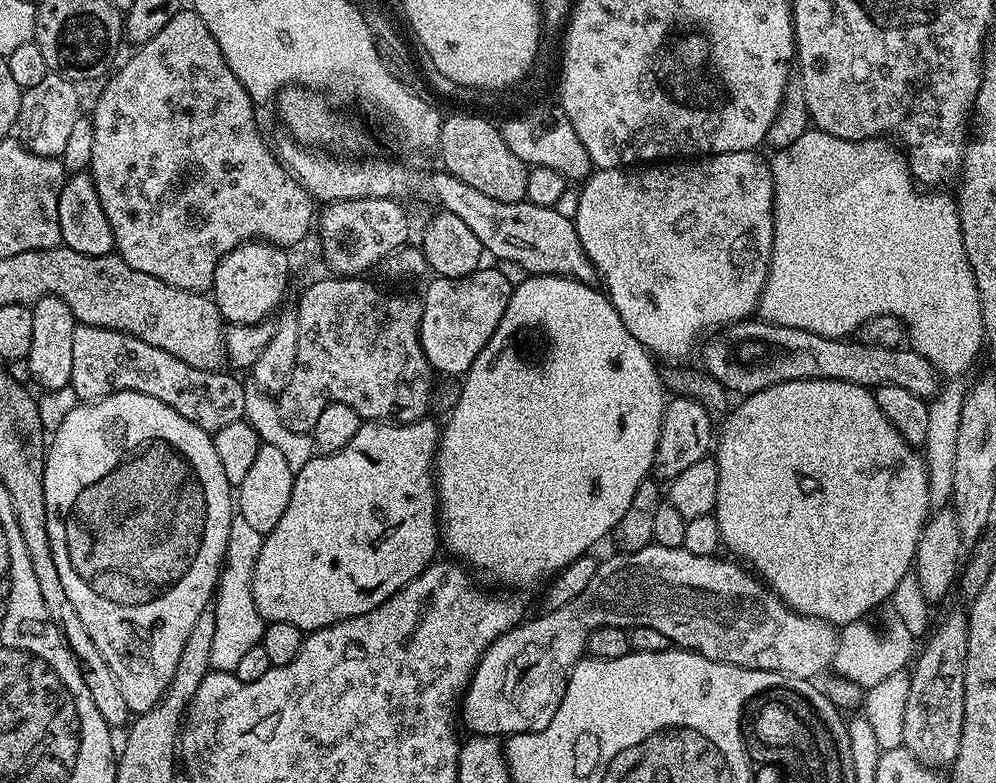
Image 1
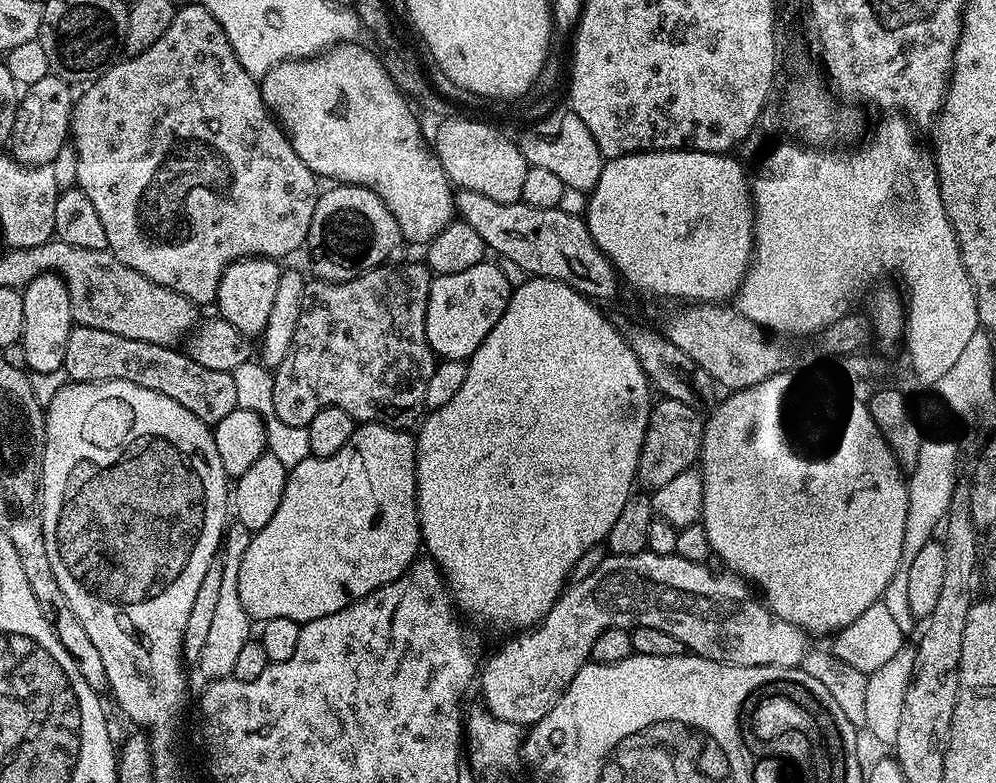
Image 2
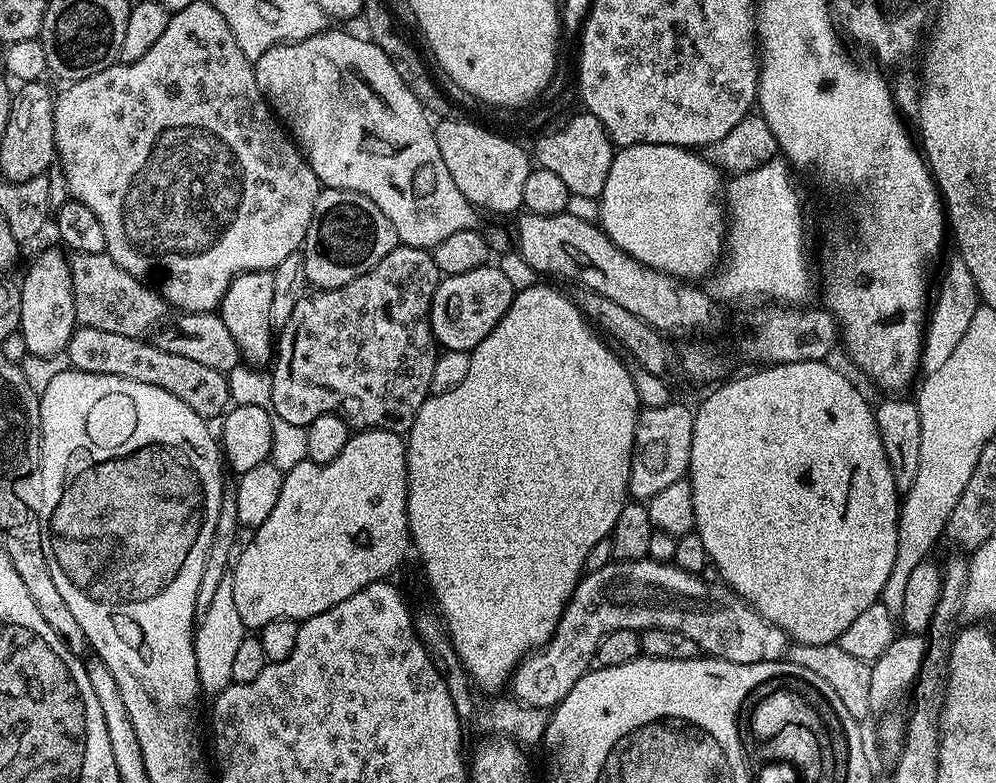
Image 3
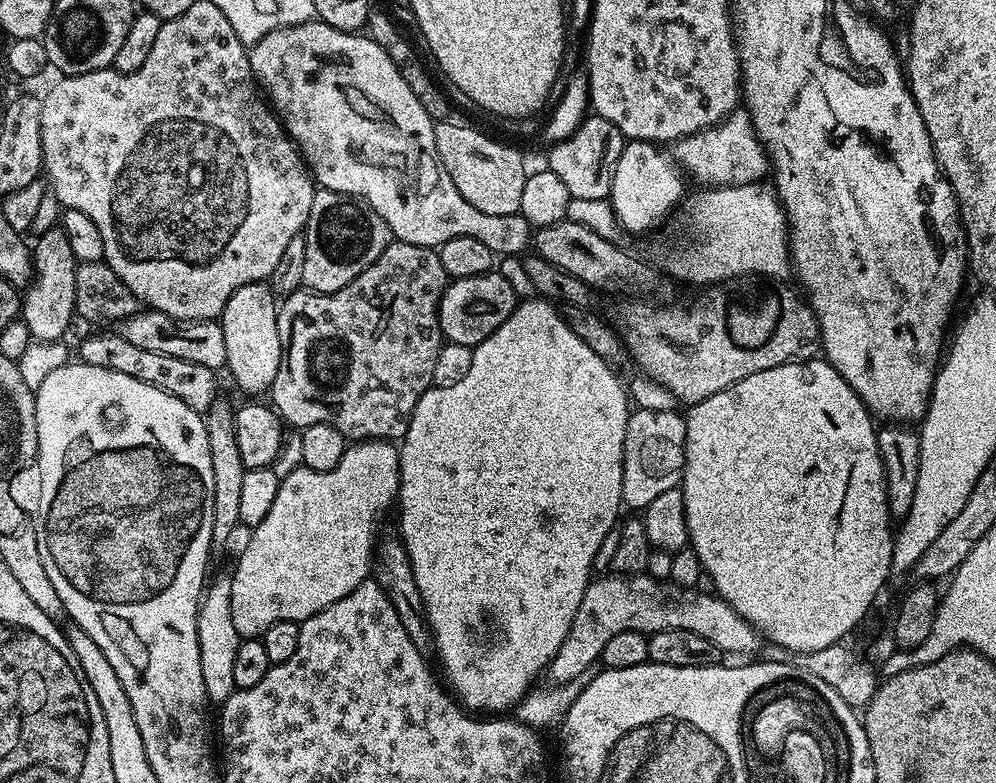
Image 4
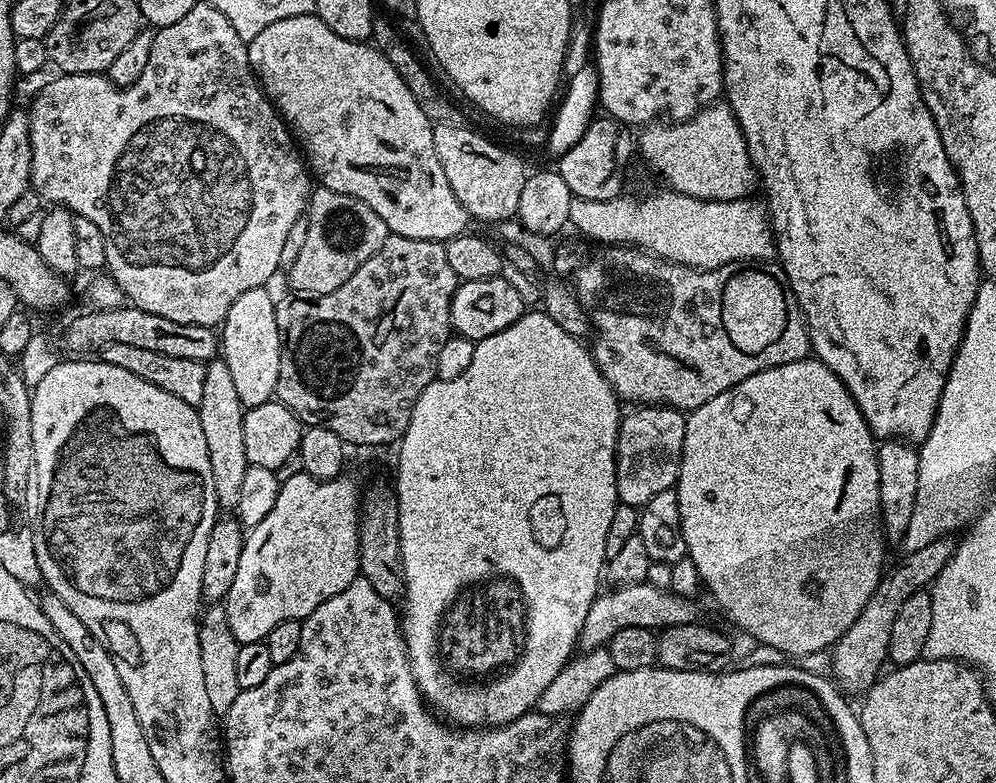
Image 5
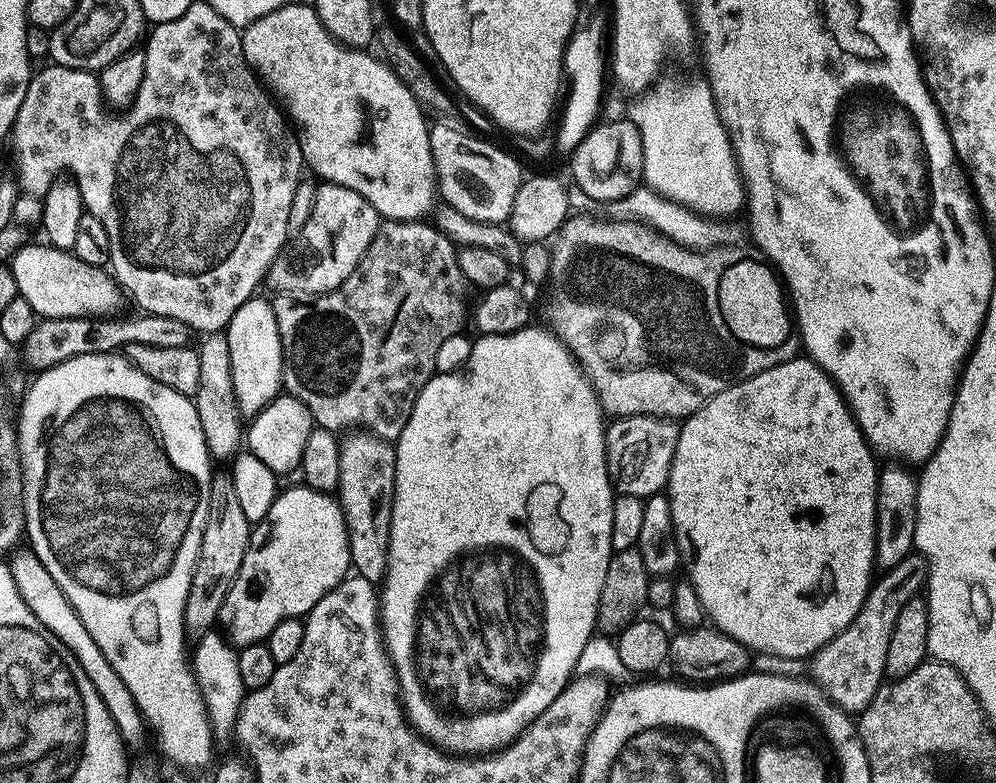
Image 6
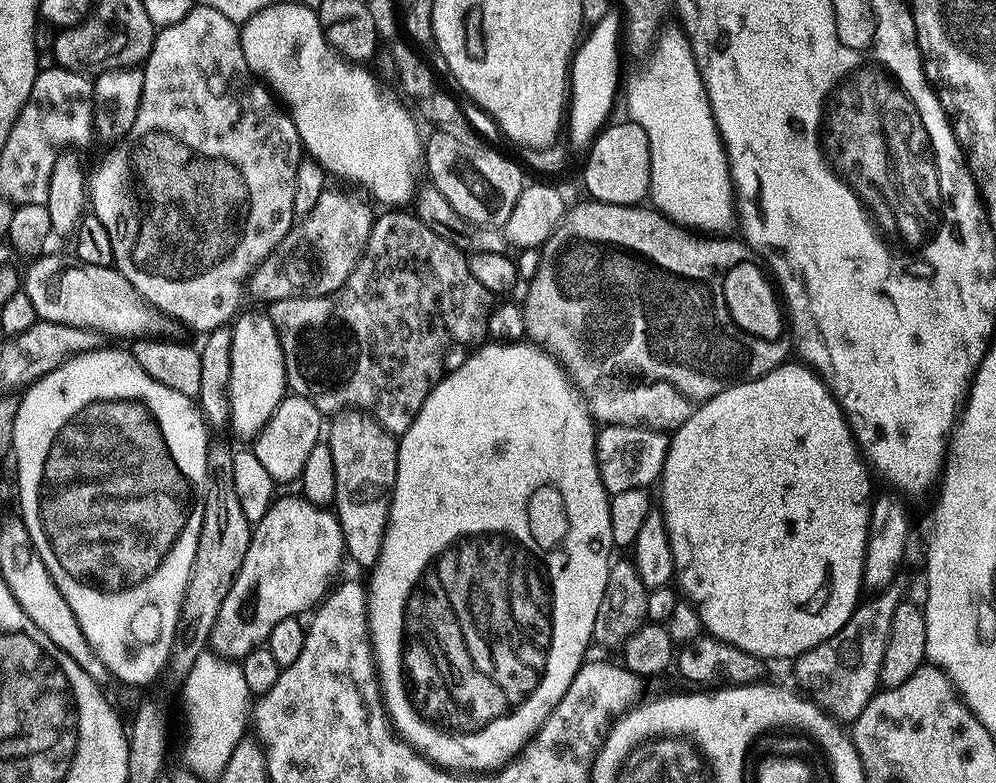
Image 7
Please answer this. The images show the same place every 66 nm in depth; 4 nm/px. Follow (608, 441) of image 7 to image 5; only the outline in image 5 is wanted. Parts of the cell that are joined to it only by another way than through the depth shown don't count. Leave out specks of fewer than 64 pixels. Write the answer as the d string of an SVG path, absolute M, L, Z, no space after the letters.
M636 406L620 421L616 439L616 499L639 509L654 494L672 488L680 477L680 459L686 426L681 409L671 406Z

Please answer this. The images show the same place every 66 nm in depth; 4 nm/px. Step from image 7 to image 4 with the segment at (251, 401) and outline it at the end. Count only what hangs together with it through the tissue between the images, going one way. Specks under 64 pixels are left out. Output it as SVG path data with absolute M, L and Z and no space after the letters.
M267 283L243 284L226 302L224 312L218 317L222 326L222 334L226 338L226 372L236 379L236 384L244 392L267 393L274 382L274 374L278 374L280 365L280 331L276 321L278 300Z

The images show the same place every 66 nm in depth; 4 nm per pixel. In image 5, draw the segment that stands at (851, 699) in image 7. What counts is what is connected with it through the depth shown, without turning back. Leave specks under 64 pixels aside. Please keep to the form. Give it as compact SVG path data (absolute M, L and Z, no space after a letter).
M945 534L926 546L905 551L903 553L905 556L881 575L880 585L866 602L862 614L858 614L850 630L846 630L846 634L836 641L830 652L833 672L831 675L845 693L863 694L880 679L882 669L885 667L883 664L888 660L890 630L894 627L898 609L901 608L902 602L906 602L906 598L910 598L910 594L927 589L932 581L938 578L946 562L950 562L950 558L956 552L957 541L952 539L951 535Z

